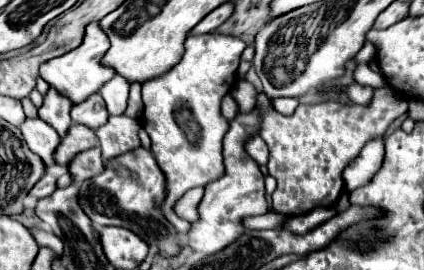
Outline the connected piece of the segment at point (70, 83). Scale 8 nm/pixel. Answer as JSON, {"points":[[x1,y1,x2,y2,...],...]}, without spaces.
{"points":[[91,23,91,25,87,25,85,39,77,49,41,65,41,77,49,83,49,87,53,87,63,97,67,97,73,105,77,105,79,101,85,101,91,93,99,91,101,85,107,83,115,75,115,73,111,73,111,69,99,65,103,53,107,51,107,45,109,45,107,35,99,29,99,23]]}

